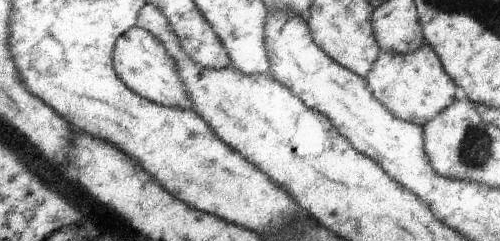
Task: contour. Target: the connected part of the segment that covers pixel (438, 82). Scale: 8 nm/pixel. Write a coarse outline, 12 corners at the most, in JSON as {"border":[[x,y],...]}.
{"border":[[429,44],[380,49],[366,76],[391,114],[423,126],[457,85]]}

